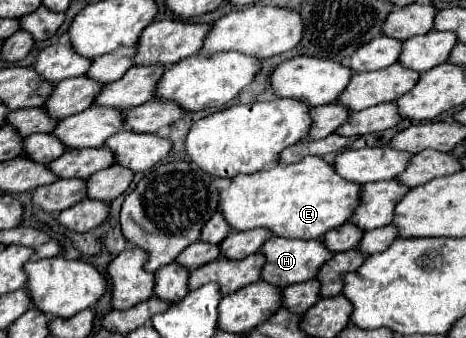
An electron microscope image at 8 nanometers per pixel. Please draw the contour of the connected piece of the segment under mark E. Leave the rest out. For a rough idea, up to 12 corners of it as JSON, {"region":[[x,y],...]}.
{"region":[[322,157],[236,175],[218,211],[234,231],[320,239],[358,183]]}

